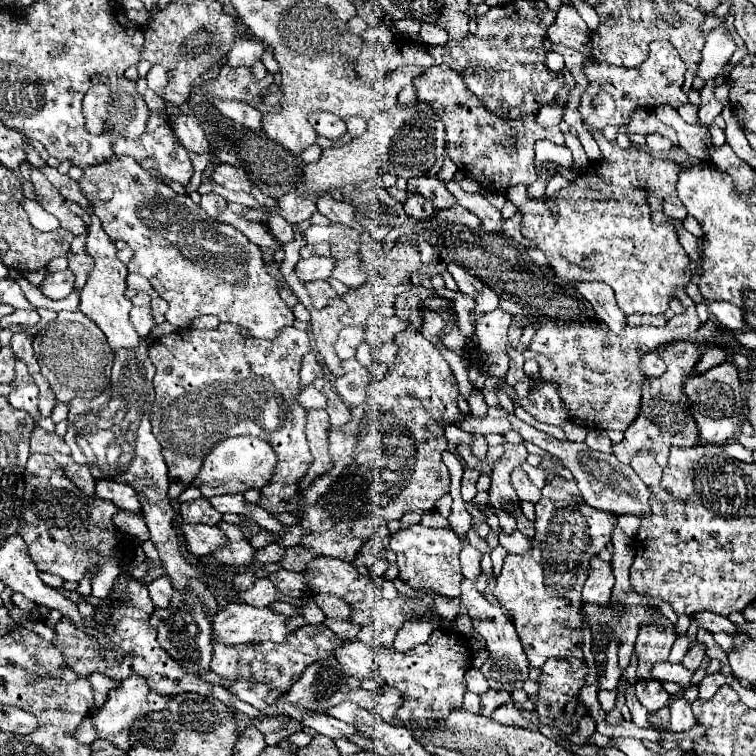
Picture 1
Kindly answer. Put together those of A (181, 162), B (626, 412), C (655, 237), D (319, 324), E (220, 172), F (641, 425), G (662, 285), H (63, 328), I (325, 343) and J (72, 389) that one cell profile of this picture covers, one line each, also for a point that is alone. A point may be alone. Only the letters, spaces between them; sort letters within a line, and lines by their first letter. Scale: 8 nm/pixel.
A
B
C G
D I
E
F
H J

